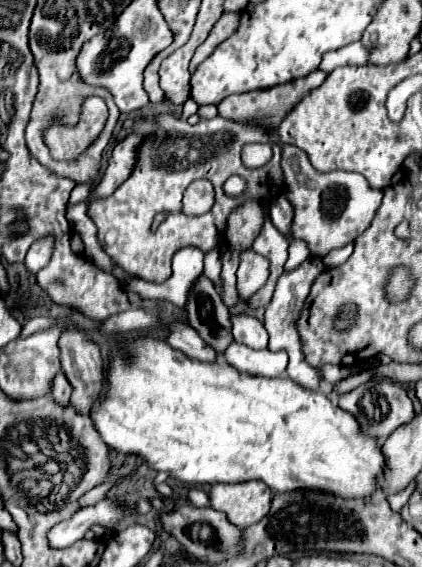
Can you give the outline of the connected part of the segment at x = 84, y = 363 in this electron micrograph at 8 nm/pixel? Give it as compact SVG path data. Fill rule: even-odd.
M63 331L61 339L59 339L59 347L61 347L61 365L63 371L73 387L73 397L71 397L71 405L75 407L77 413L81 415L91 415L91 407L93 403L99 399L97 395L101 393L103 387L103 359L99 353L99 347L81 331Z

